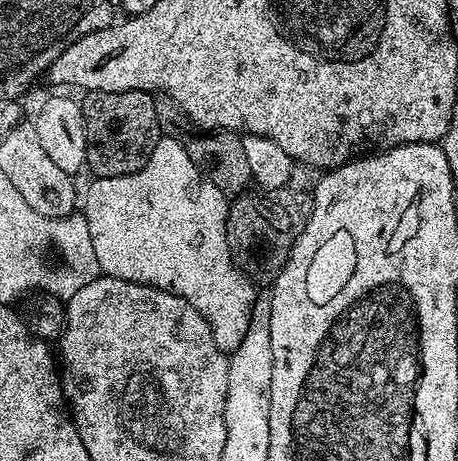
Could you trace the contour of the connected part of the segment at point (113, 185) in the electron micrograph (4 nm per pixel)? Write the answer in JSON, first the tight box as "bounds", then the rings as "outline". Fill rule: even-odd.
{"bounds":[80,136,256,352],"outline":[[[165,136],[159,137],[148,164],[144,164],[142,170],[137,170],[134,174],[120,176],[119,178],[94,178],[91,183],[91,186],[86,190],[86,203],[83,206],[81,203],[80,210],[81,213],[86,215],[88,220],[88,232],[92,235],[92,245],[96,252],[96,260],[100,260],[102,274],[108,278],[119,278],[120,280],[135,282],[136,284],[155,286],[164,292],[172,292],[176,296],[188,300],[188,304],[192,304],[192,308],[196,308],[196,312],[200,312],[200,316],[204,316],[207,322],[209,322],[212,336],[221,350],[232,352],[236,348],[240,348],[240,340],[244,340],[244,335],[248,332],[256,290],[239,273],[234,265],[234,259],[230,257],[230,245],[226,235],[226,217],[230,211],[227,195],[223,194],[220,188],[216,188],[216,184],[212,184],[208,179],[202,177],[202,174],[196,168],[196,164],[192,164],[188,152],[184,152],[184,148],[179,142]]]}

